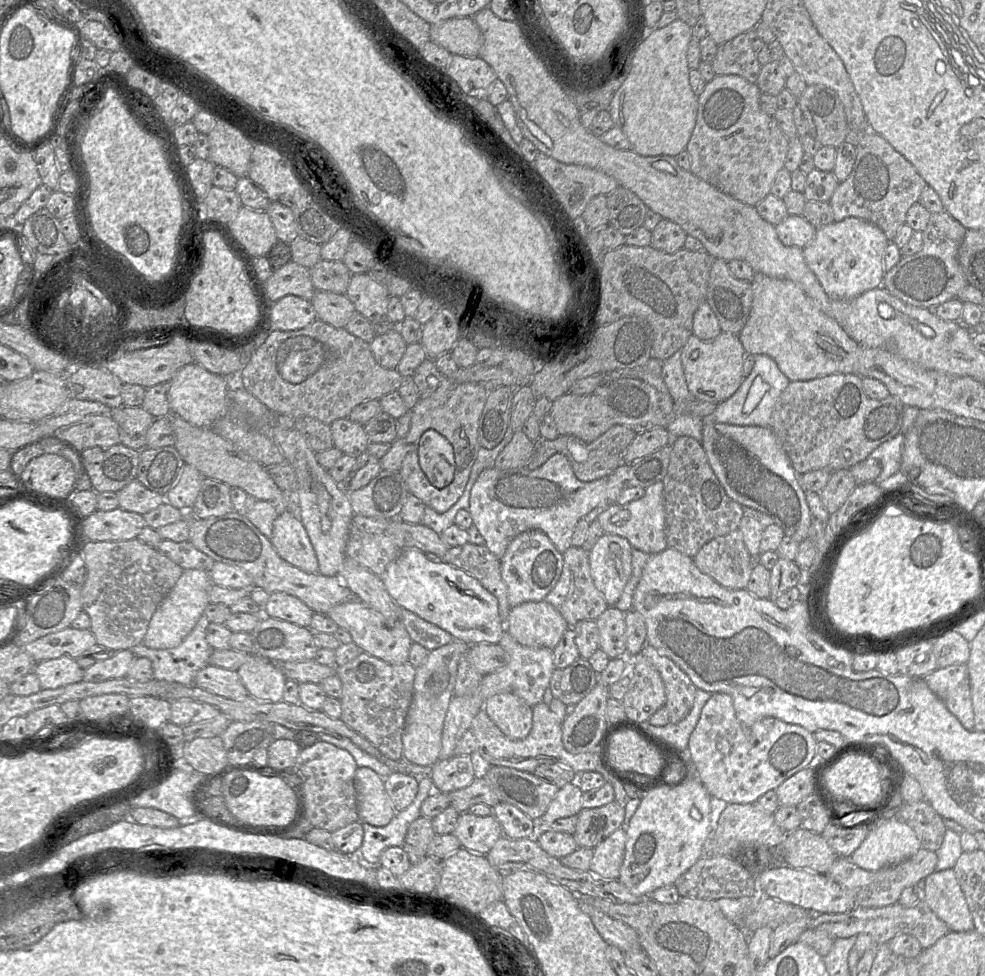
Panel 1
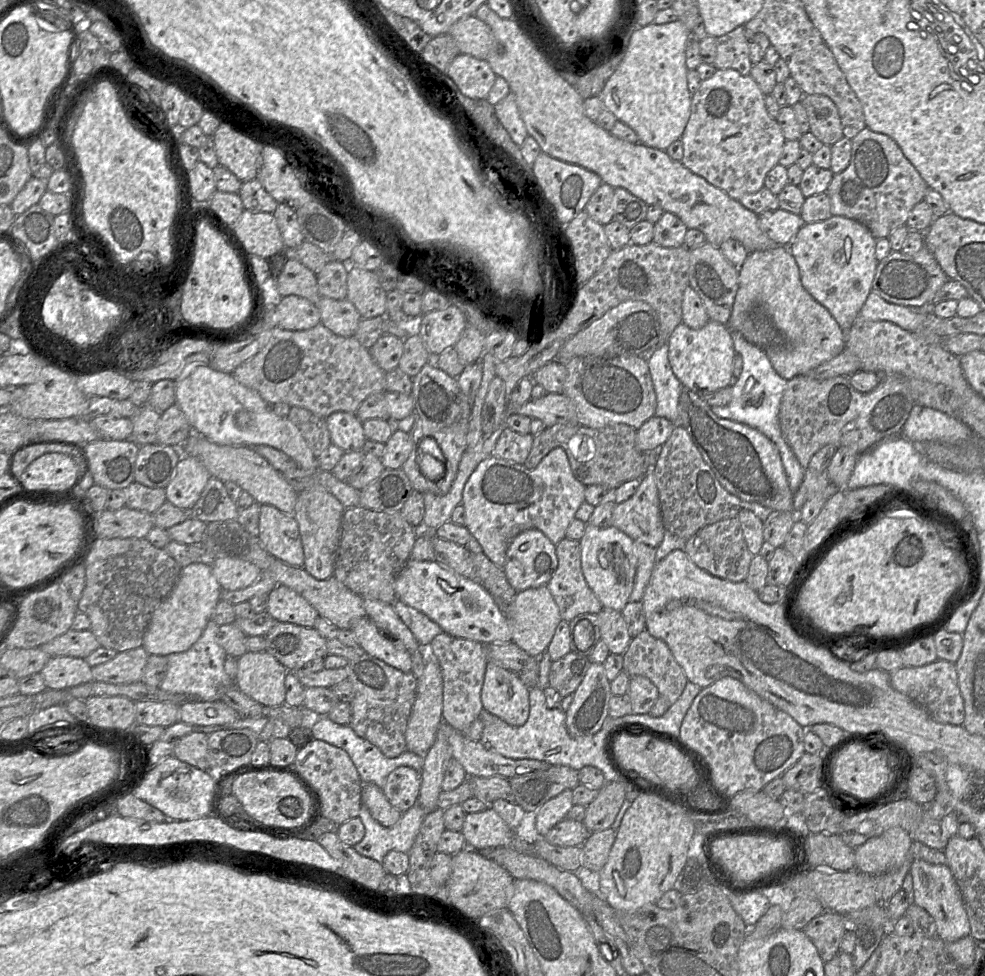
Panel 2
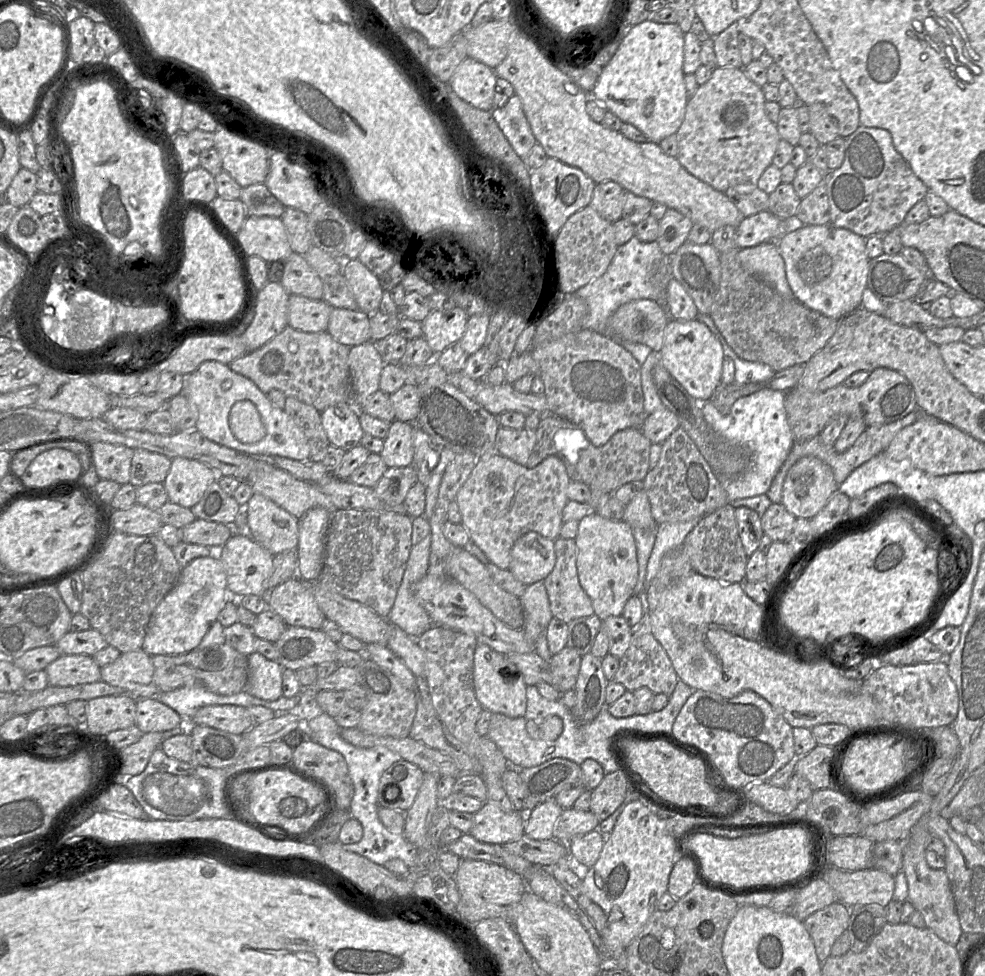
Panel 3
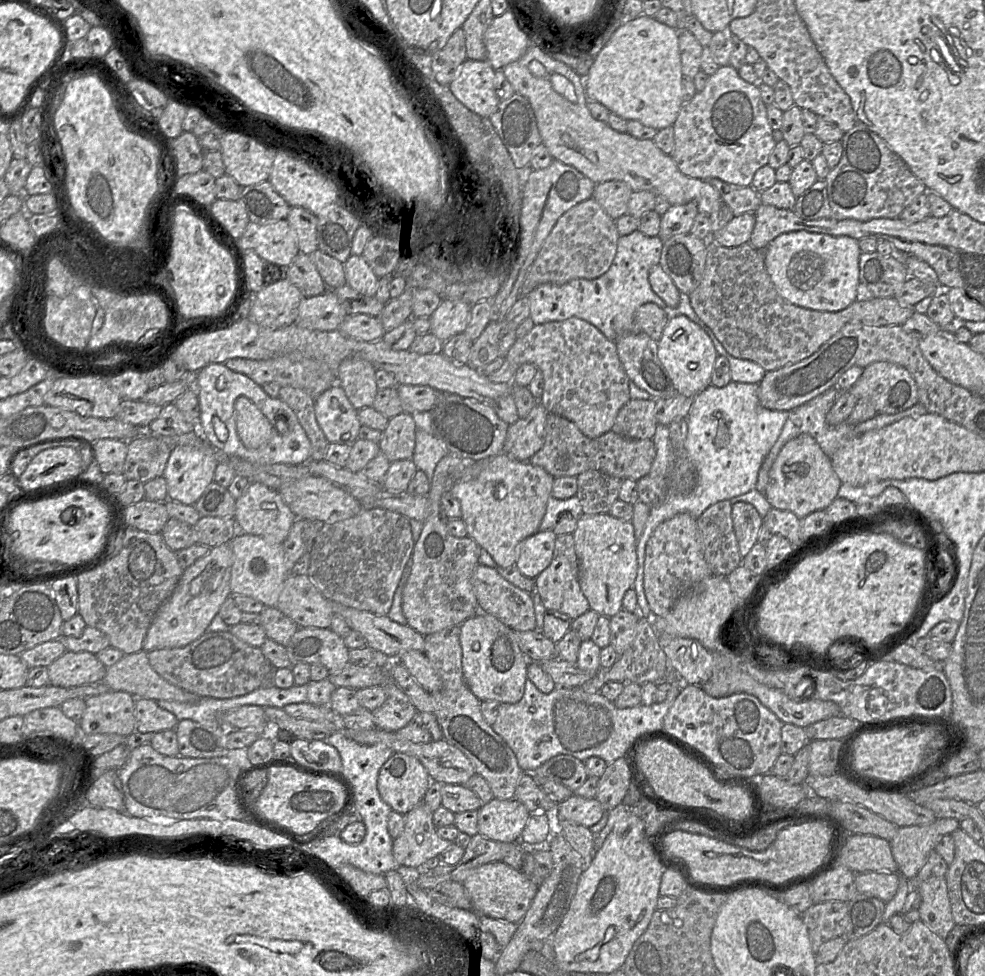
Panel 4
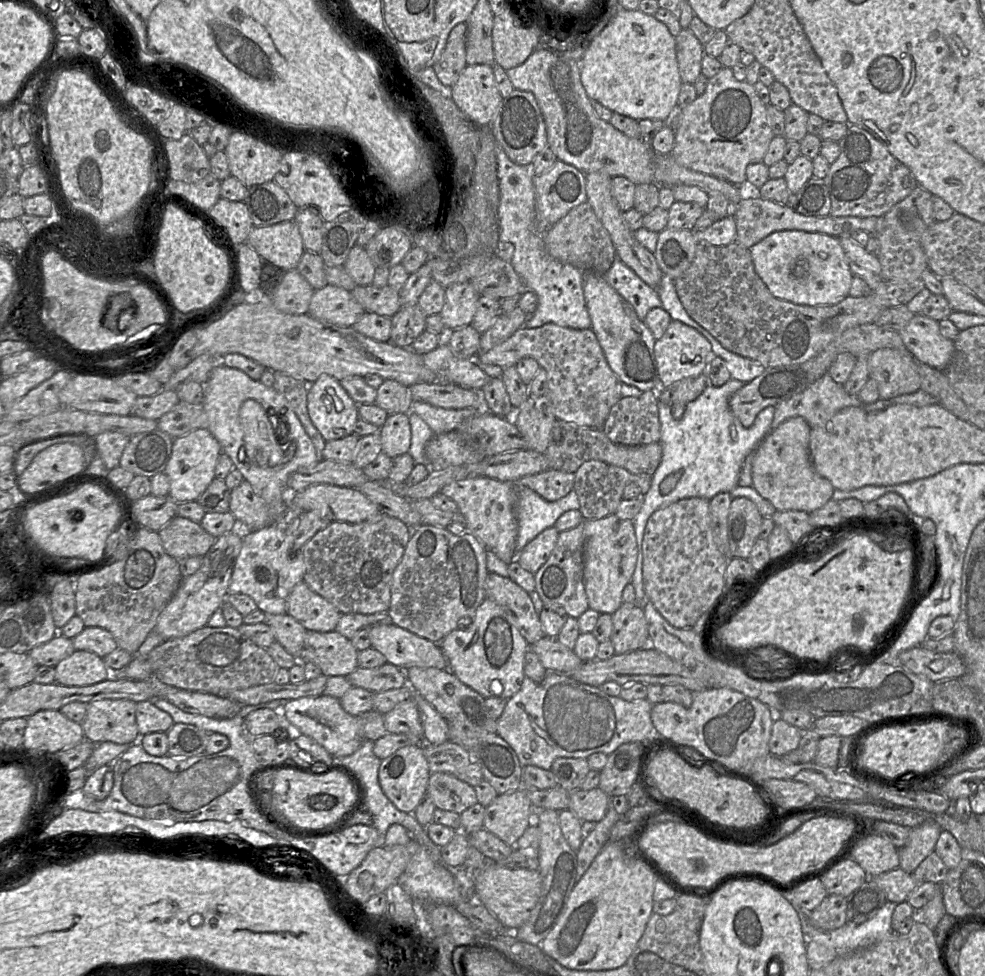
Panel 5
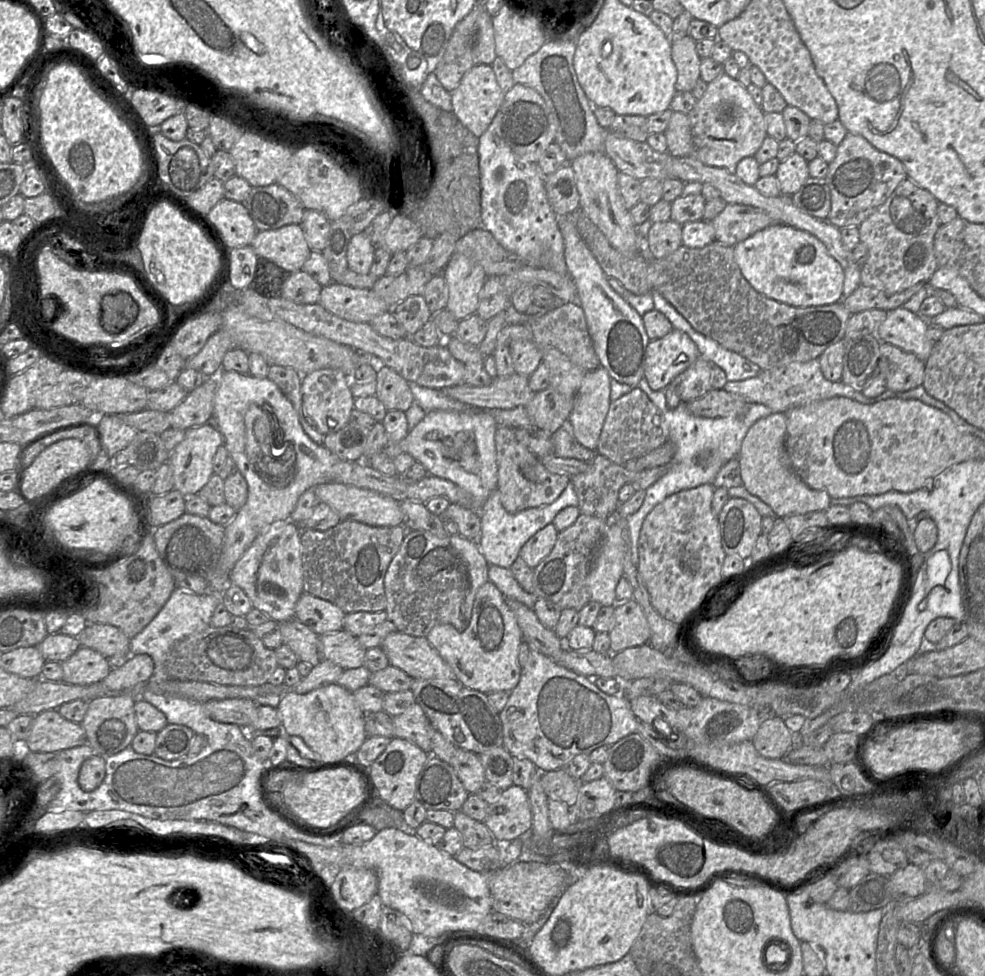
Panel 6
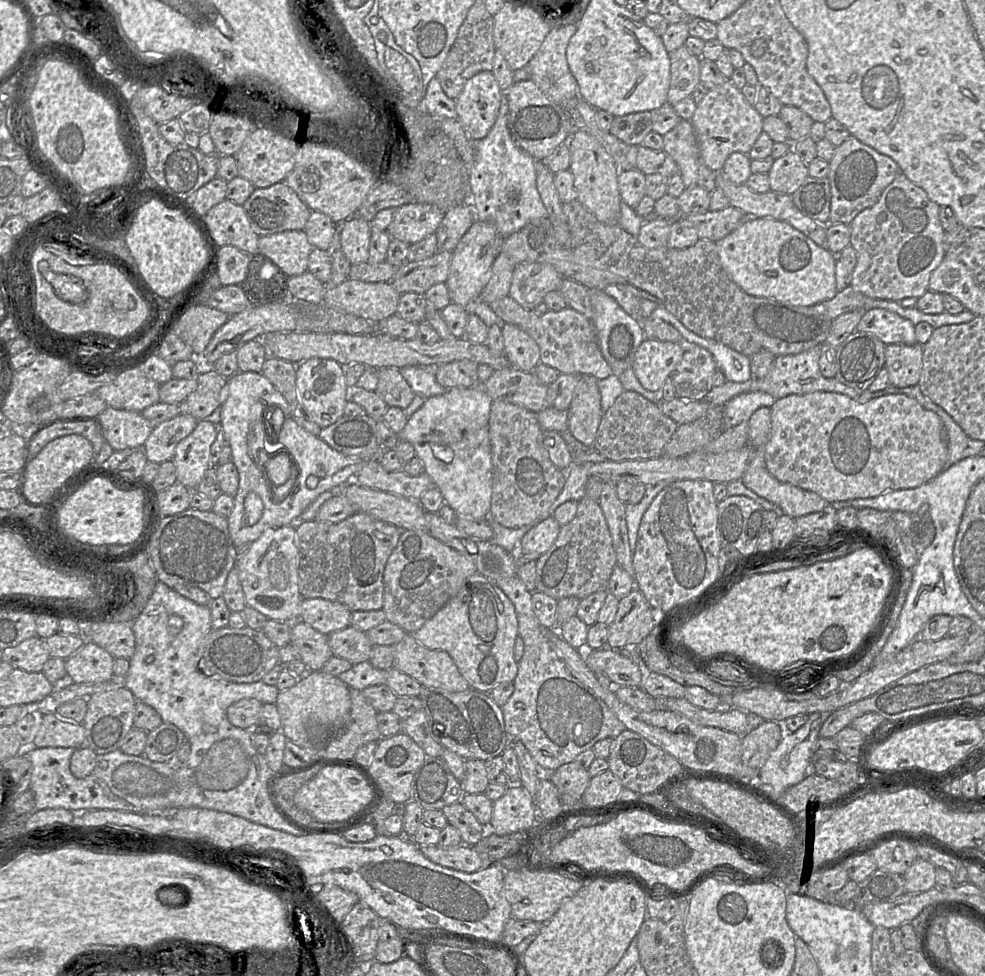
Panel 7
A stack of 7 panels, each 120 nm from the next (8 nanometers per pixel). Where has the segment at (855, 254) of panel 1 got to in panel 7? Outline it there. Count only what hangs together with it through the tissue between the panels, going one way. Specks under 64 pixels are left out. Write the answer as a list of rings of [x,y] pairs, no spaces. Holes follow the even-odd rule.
[[[748,217],[735,230],[715,243],[720,262],[730,279],[751,296],[774,299],[792,306],[809,307],[831,300],[838,293],[836,255],[818,246],[786,222],[773,218]]]

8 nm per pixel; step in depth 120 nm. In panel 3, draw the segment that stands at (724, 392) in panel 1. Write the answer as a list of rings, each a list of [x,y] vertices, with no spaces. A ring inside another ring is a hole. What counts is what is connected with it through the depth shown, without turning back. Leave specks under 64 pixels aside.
[[[670,318],[660,350],[660,363],[697,401],[707,401],[719,386],[724,357],[720,342],[705,324],[697,319]]]

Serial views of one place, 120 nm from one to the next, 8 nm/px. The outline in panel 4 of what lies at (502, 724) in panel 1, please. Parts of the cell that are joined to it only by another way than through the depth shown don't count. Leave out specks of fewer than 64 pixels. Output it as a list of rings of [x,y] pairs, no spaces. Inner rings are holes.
[[[480,611],[460,625],[460,645],[462,649],[462,672],[470,691],[482,701],[517,703],[524,694],[529,660],[520,650],[517,632],[504,625],[494,616]]]

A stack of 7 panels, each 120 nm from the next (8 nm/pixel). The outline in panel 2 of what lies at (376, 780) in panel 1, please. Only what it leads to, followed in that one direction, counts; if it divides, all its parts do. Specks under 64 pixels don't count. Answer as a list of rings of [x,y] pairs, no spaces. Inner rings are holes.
[[[362,784],[361,796],[362,804],[381,825],[393,826],[401,818],[402,813],[390,804],[383,790],[376,784]]]

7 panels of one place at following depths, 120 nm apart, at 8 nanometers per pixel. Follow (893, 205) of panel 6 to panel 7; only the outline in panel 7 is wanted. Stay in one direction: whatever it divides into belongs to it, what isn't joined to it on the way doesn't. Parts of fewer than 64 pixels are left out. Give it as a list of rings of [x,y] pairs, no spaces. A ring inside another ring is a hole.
[[[899,173],[879,200],[859,212],[849,224],[850,245],[857,256],[850,286],[870,298],[898,303],[903,298],[923,296],[929,290],[930,274],[946,253],[939,209],[924,189]]]

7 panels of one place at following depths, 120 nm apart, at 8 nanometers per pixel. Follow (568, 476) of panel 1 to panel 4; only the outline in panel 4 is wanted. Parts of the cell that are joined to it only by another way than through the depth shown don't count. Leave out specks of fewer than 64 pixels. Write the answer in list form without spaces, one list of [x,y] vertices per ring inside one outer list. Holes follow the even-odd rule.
[[[501,452],[485,460],[480,473],[467,481],[453,484],[449,490],[461,507],[461,519],[465,523],[467,536],[472,538],[493,558],[498,567],[507,568],[516,563],[520,543],[539,531],[540,523],[551,496],[554,477],[543,468],[528,462],[520,462]]]

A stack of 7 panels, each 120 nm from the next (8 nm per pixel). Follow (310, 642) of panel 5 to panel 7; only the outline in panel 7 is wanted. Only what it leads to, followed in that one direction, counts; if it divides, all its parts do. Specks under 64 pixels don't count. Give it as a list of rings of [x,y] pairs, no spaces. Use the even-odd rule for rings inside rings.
[[[351,625],[330,634],[328,644],[334,656],[353,665],[369,661],[374,648],[366,633]]]

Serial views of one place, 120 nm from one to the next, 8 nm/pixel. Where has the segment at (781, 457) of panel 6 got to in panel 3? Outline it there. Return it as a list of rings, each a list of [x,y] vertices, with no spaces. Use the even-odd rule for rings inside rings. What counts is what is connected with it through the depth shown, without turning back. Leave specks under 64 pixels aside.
[[[806,456],[787,472],[781,504],[795,518],[811,519],[838,489],[831,467],[816,457]]]

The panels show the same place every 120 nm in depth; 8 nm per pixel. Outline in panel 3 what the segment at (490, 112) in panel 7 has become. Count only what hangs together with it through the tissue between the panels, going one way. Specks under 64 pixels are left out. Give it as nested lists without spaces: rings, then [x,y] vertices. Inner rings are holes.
[[[466,57],[455,69],[449,84],[465,102],[481,110],[491,111],[497,75],[484,63]]]

